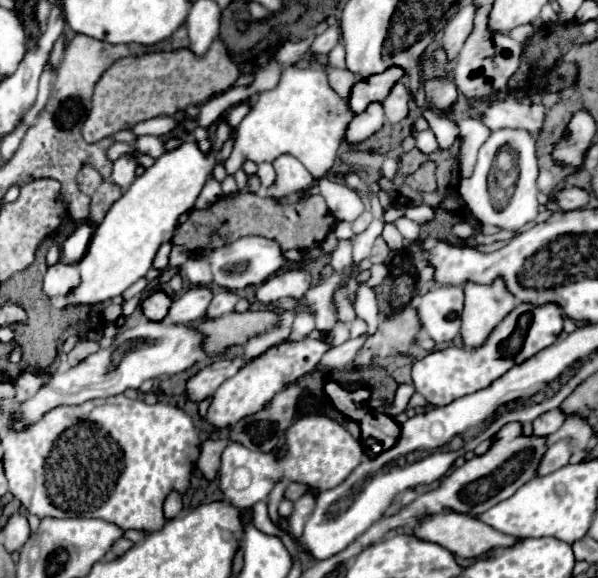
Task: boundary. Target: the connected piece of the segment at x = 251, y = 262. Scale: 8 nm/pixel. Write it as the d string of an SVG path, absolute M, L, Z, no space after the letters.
M260 236L238 238L226 246L214 248L206 258L208 258L210 270L214 276L214 284L218 284L220 288L226 288L226 290L240 290L246 286L260 284L286 264L286 258L282 256L282 248L278 246L278 242L260 238Z

